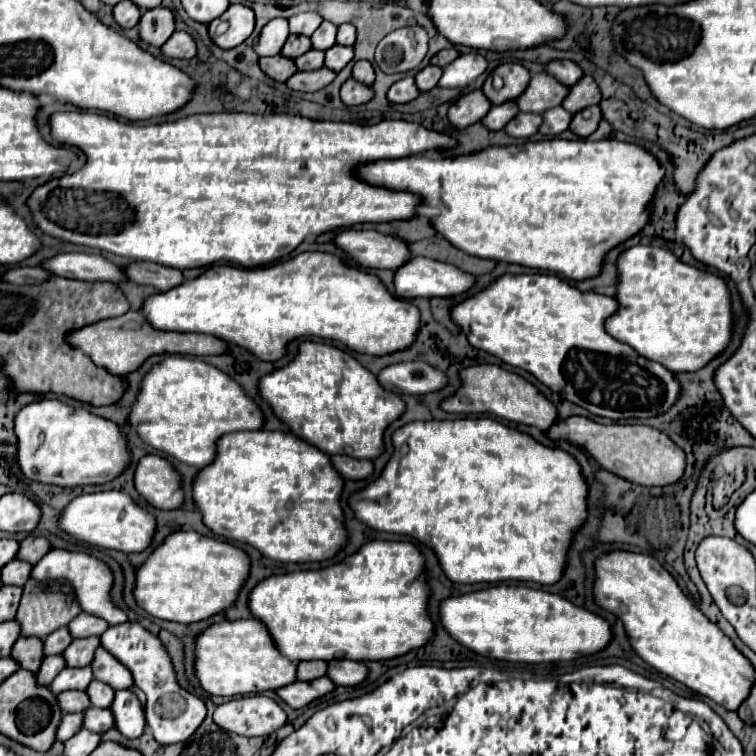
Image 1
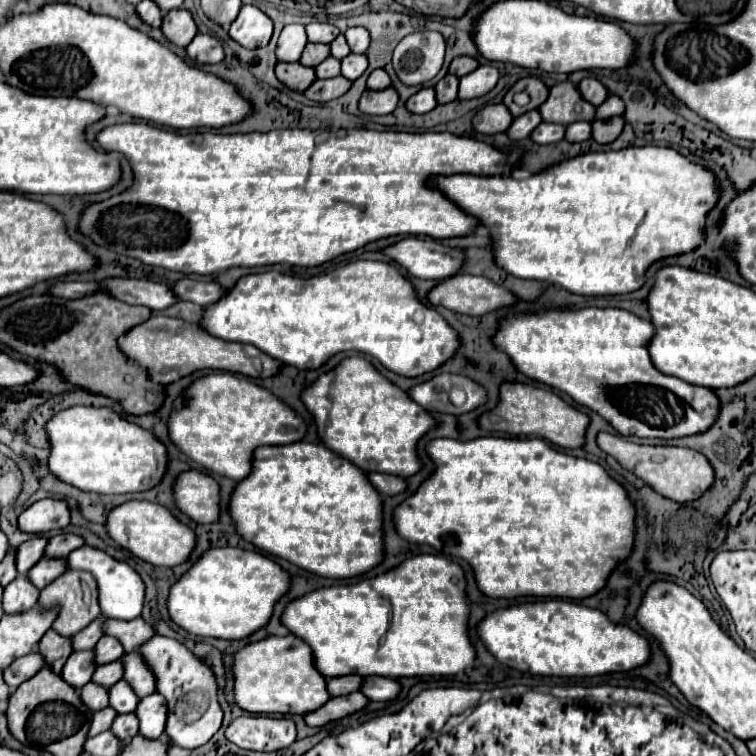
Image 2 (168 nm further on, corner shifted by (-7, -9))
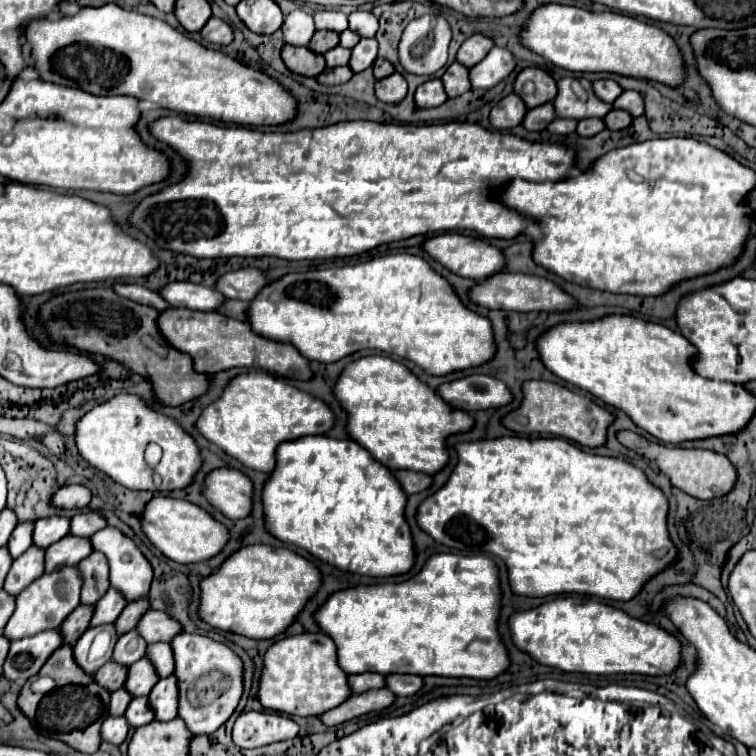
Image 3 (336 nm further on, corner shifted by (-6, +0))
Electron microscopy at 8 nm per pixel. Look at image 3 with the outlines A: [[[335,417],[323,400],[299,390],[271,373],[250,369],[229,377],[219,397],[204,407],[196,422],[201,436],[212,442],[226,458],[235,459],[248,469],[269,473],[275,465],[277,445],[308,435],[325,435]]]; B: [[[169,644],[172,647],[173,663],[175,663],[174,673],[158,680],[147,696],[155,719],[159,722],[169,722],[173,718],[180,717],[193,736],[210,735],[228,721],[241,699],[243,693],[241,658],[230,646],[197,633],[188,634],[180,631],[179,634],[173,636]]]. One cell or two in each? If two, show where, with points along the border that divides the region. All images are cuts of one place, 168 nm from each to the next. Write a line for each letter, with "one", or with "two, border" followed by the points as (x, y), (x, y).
A: one
B: two, border (173, 674), (176, 678), (178, 694), (176, 704), (177, 716)

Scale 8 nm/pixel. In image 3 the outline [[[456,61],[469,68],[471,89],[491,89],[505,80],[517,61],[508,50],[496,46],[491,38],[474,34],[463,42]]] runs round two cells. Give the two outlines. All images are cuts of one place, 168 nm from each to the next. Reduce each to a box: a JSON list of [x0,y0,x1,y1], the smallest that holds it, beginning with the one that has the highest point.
[[455,32,495,69],[469,46,517,89]]

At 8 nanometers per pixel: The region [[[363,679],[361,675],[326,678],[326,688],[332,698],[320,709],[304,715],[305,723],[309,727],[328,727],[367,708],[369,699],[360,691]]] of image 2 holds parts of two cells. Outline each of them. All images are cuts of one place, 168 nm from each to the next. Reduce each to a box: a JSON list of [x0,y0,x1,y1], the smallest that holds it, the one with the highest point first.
[[326,675,364,697],[304,691,368,727]]

